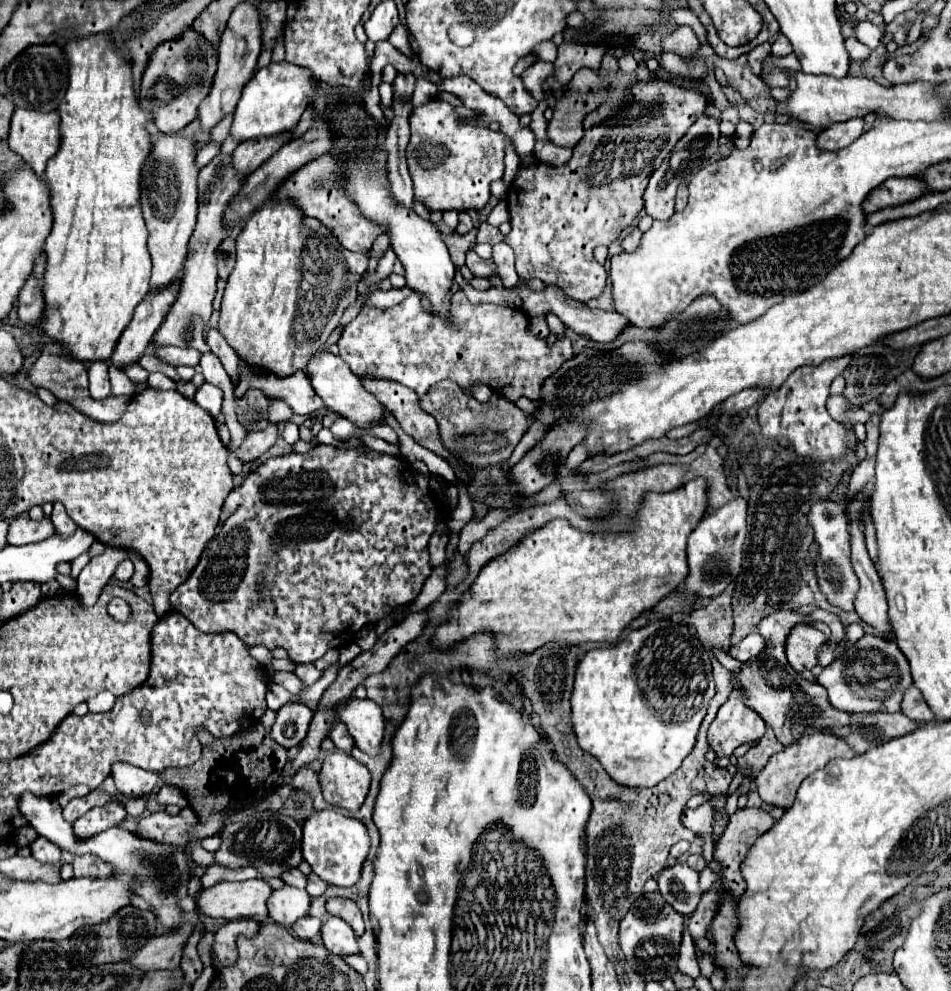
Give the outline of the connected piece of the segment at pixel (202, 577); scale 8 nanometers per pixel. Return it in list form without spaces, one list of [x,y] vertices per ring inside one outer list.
[[[318,445],[318,447],[310,449],[308,453],[288,453],[288,455],[280,455],[280,457],[270,457],[268,461],[258,465],[242,481],[240,487],[236,487],[228,493],[226,507],[230,507],[230,503],[236,503],[236,501],[244,501],[244,503],[238,505],[222,525],[218,525],[216,535],[208,541],[198,565],[190,573],[190,577],[182,585],[178,585],[178,589],[174,589],[174,593],[170,595],[172,609],[180,609],[180,613],[184,617],[188,617],[198,631],[204,631],[204,633],[232,631],[250,647],[254,647],[254,645],[264,645],[268,649],[284,647],[294,663],[314,663],[328,649],[344,647],[346,643],[354,641],[360,627],[384,619],[398,605],[412,603],[418,597],[418,593],[422,591],[422,585],[432,571],[432,567],[428,563],[426,547],[428,547],[428,539],[430,539],[440,515],[432,501],[432,495],[422,493],[416,487],[412,475],[414,475],[414,471],[404,459],[392,457],[386,453],[376,453],[372,449],[362,453],[360,449],[336,449],[332,445]]]

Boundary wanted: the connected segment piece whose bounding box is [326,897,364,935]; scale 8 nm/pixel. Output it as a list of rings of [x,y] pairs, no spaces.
[[[334,897],[326,901],[326,911],[330,915],[338,915],[340,919],[344,919],[356,935],[364,933],[364,921],[362,921],[362,913],[358,909],[358,905],[352,899],[344,899],[344,897]]]

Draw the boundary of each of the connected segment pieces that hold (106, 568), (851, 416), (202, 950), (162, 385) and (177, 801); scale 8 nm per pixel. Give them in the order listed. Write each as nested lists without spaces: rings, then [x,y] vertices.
[[[106,545],[104,553],[92,557],[90,563],[80,571],[76,593],[78,593],[88,605],[94,605],[94,601],[98,599],[100,589],[110,581],[114,569],[116,569],[118,563],[122,561],[122,557],[126,557],[126,551],[124,551],[124,549]]]
[[[830,395],[828,397],[828,403],[826,403],[826,409],[830,413],[832,419],[840,421],[840,423],[846,423],[846,425],[852,425],[856,421],[866,421],[868,419],[868,413],[862,411],[862,409],[856,409],[852,403],[848,403],[846,397],[842,395]]]
[[[204,931],[204,933],[202,933],[202,939],[200,939],[200,943],[198,943],[198,953],[200,953],[200,959],[202,959],[202,963],[204,963],[204,965],[212,965],[212,961],[210,961],[212,937],[214,937],[214,933]]]
[[[160,372],[151,373],[147,383],[150,388],[154,389],[171,390],[176,388],[176,383]]]
[[[164,785],[164,787],[156,793],[156,803],[162,805],[162,807],[166,807],[166,805],[178,805],[180,809],[184,809],[184,807],[188,805],[188,801],[186,801],[186,797],[182,795],[182,791],[178,791],[178,789],[170,787],[170,785]]]

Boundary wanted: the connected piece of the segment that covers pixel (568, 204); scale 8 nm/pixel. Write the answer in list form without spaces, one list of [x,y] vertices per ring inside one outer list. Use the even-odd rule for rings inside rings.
[[[446,77],[440,81],[440,89],[454,93],[464,107],[482,113],[482,119],[488,123],[496,121],[500,125],[500,131],[510,133],[510,137],[514,137],[514,149],[524,165],[520,167],[514,183],[508,189],[508,213],[512,231],[504,237],[504,241],[516,253],[518,275],[522,279],[536,277],[544,283],[558,285],[564,293],[568,293],[568,297],[582,303],[600,297],[608,279],[606,269],[594,261],[594,249],[598,245],[612,245],[620,237],[620,233],[628,225],[632,225],[632,221],[640,215],[640,211],[644,209],[644,189],[646,181],[650,179],[650,173],[670,155],[676,141],[686,135],[686,129],[704,113],[706,107],[706,99],[702,93],[678,87],[668,79],[654,77],[654,81],[648,83],[638,81],[632,87],[634,101],[630,103],[630,107],[622,115],[590,129],[584,139],[574,147],[572,159],[562,167],[554,167],[542,161],[530,161],[534,153],[532,129],[518,129],[518,115],[510,113],[510,109],[506,109],[506,105],[502,105],[502,101],[498,101],[496,97],[490,97],[486,91],[482,91],[482,87],[470,77]]]

